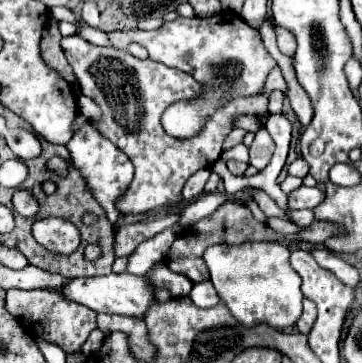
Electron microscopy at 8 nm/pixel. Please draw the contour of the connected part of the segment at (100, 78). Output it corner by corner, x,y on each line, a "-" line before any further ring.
78,35
64,37
62,47
70,67
74,69
82,93
90,97
102,111
102,117
98,121
92,119
90,123
100,131
100,135
104,135
120,151
124,151
136,167
136,175
128,191
116,201
116,209
120,211
120,215
148,213
160,207
178,205
182,201
182,187
188,177
192,177
200,169
212,167
218,161
224,139
234,129
236,119
242,115
268,115
266,95
238,97
230,101
224,109
218,109
200,135
192,139
174,139
164,133
160,117
170,103
190,99
200,93
200,83
196,83
188,73
180,69
170,69
150,59
140,61
134,55
114,47
92,45

